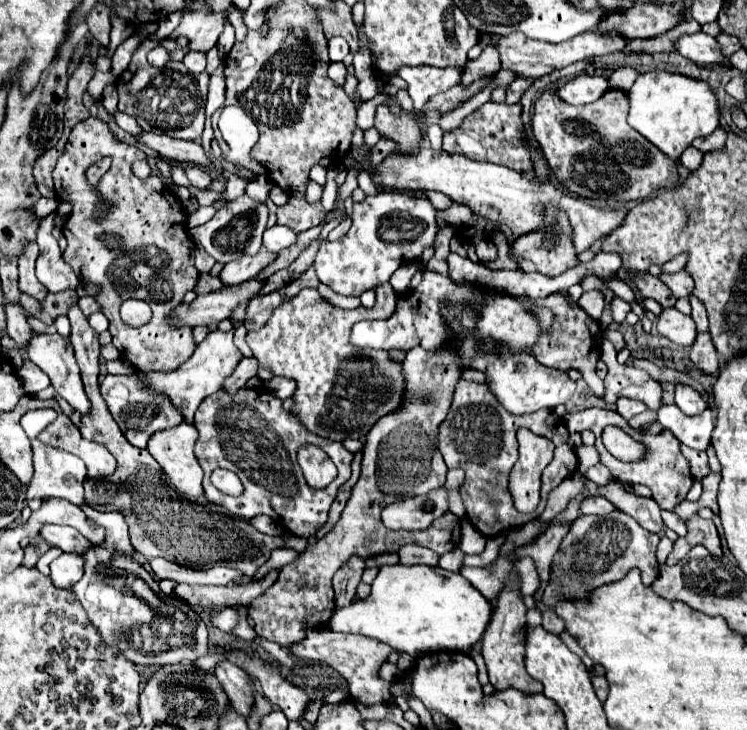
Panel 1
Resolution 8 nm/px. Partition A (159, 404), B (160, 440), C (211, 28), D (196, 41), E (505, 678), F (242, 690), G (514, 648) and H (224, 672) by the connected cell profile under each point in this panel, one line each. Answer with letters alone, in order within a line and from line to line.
A
B
C D
E G
F H

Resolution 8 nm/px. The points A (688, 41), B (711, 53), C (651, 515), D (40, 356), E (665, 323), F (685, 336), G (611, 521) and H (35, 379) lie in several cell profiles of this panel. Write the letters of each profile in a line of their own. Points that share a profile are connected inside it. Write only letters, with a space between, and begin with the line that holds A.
A B
C
D
E F
G
H

